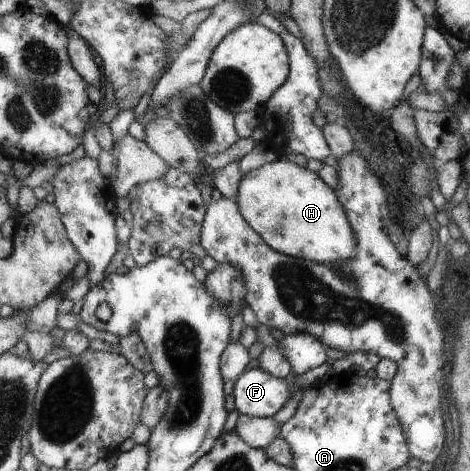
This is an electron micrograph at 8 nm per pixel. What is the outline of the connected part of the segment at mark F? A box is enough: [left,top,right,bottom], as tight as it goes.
[231,364,289,418]

